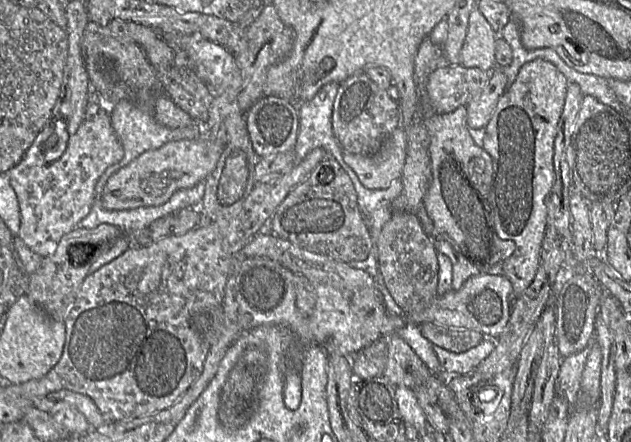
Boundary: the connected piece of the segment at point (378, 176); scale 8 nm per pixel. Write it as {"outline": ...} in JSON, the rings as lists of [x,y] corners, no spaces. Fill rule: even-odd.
{"outline":[[[398,126],[377,153],[366,156],[344,152],[343,160],[362,185],[371,189],[386,189],[401,179],[406,149],[406,131]]]}

